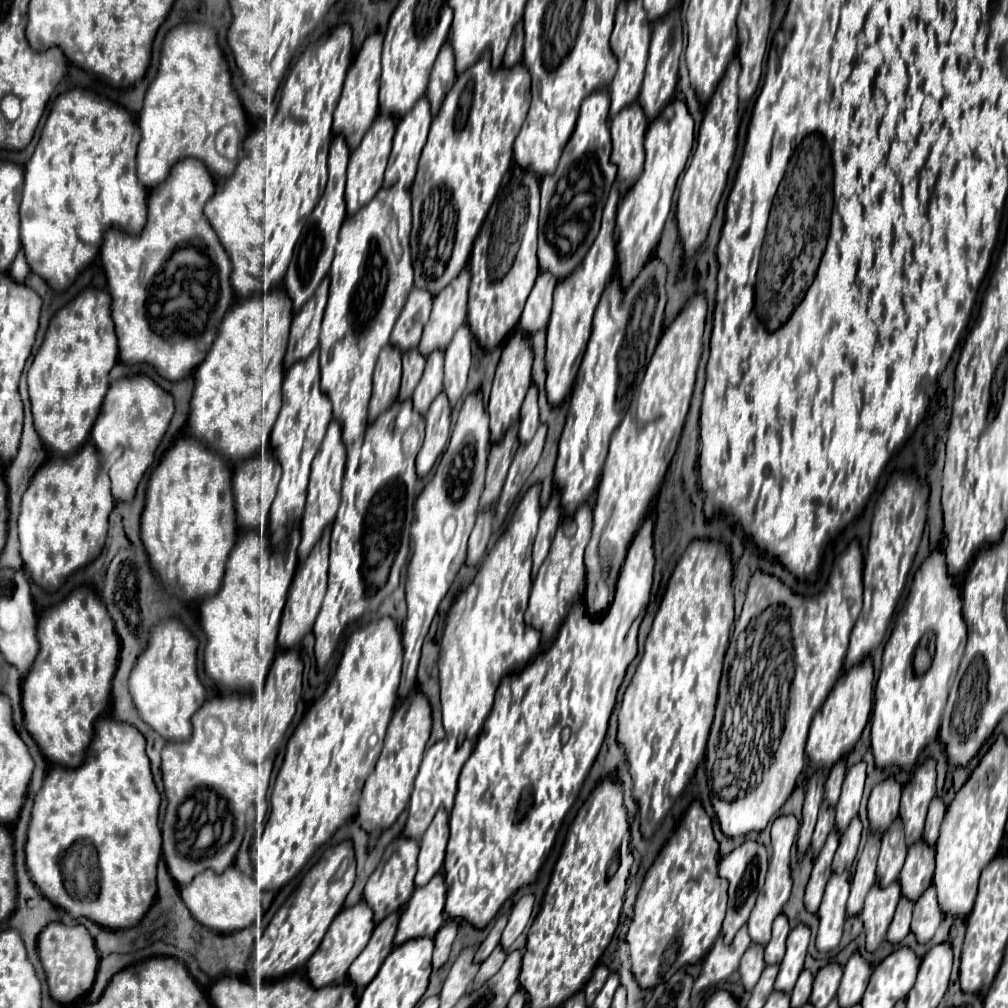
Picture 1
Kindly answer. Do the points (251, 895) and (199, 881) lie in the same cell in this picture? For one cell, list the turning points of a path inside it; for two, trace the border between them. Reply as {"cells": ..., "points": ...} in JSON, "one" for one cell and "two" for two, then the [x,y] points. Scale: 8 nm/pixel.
{"cells":"one","points":[[242,891]]}

